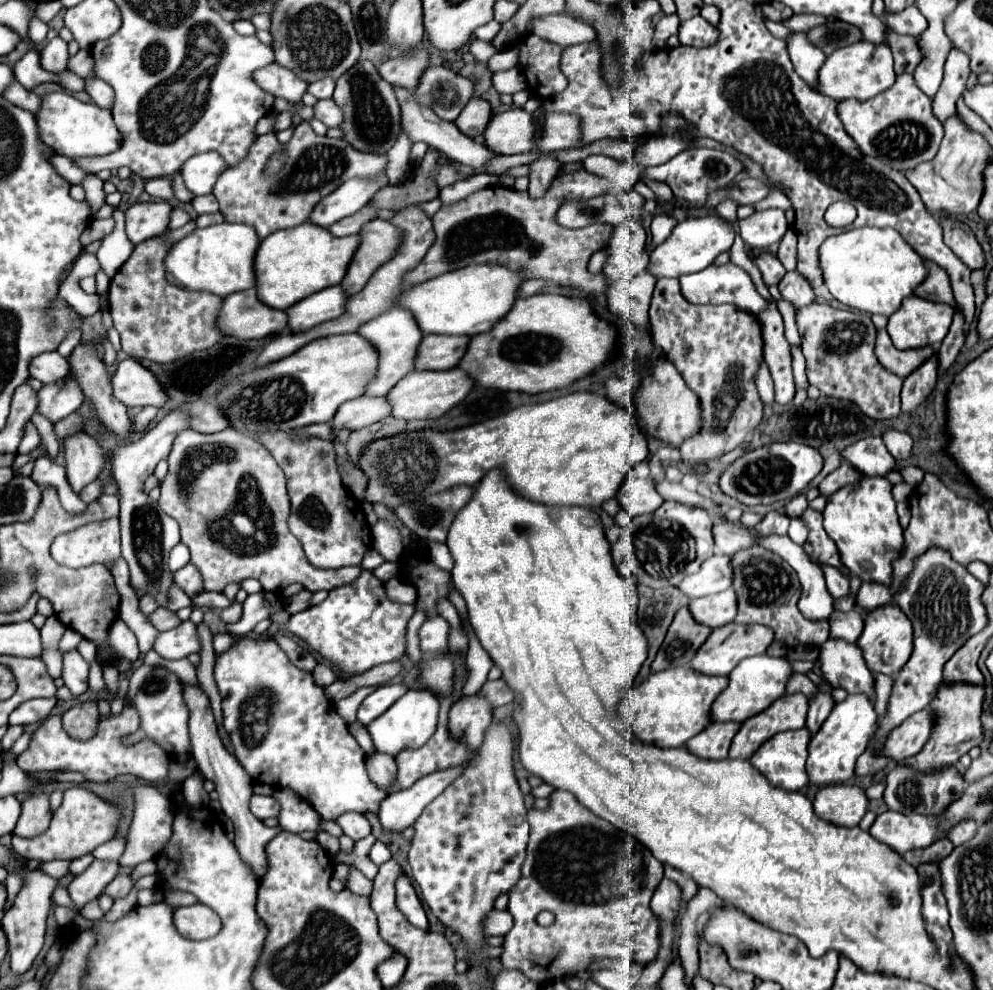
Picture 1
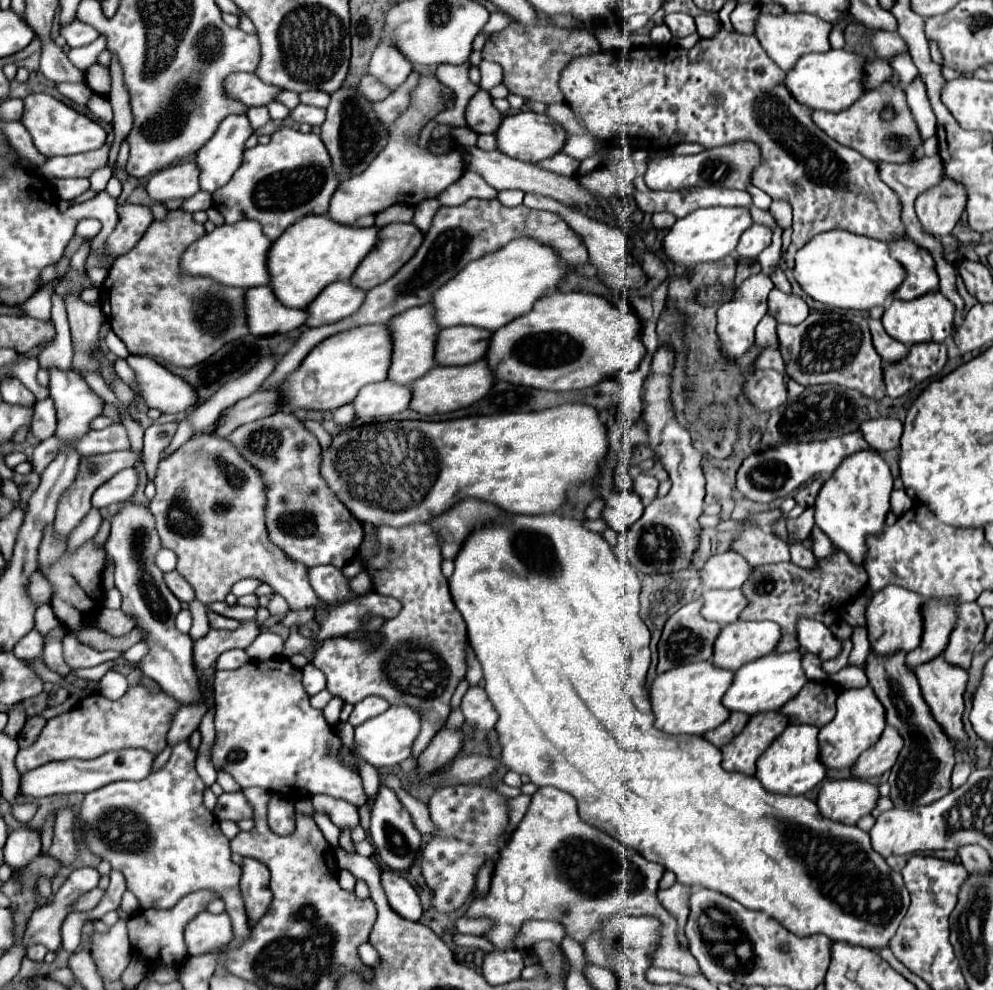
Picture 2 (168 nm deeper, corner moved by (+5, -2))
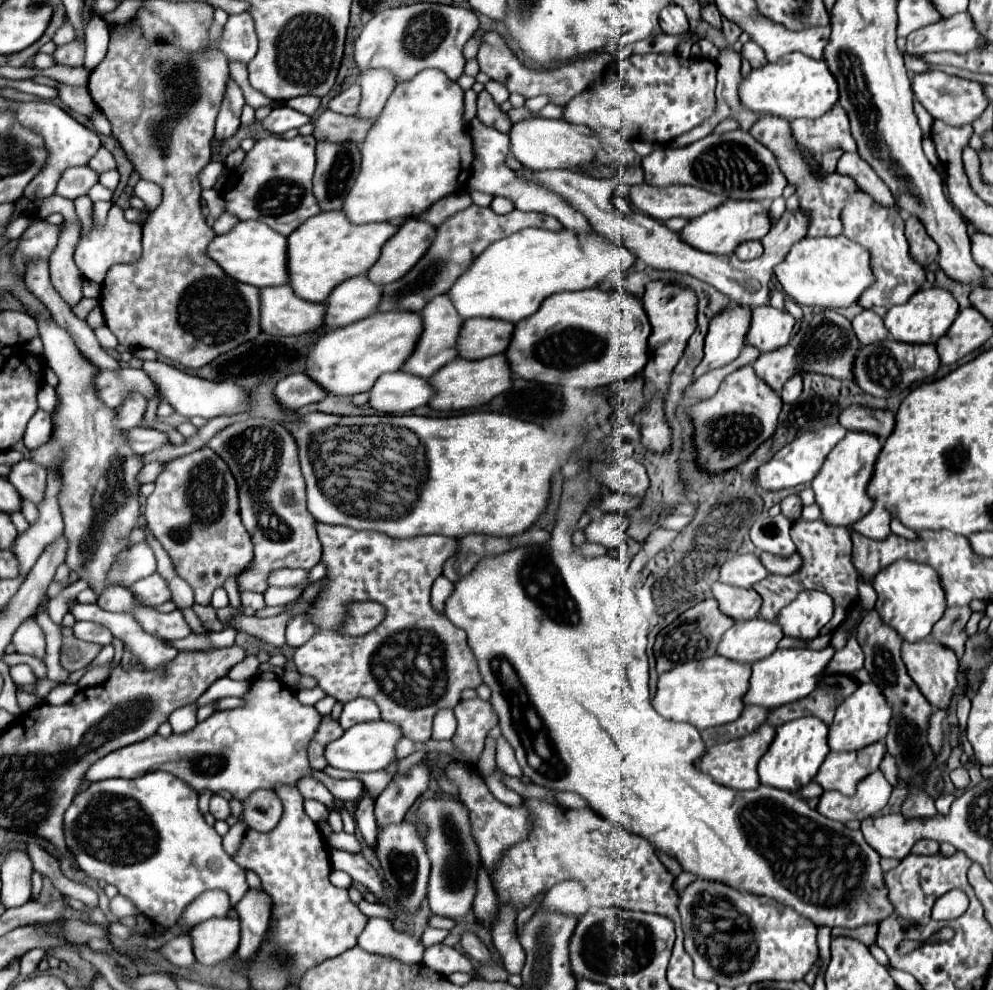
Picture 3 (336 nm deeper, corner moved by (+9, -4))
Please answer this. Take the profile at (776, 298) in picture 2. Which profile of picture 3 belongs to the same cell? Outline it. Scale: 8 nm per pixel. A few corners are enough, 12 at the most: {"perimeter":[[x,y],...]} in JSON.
{"perimeter":[[774,307],[752,311],[746,345],[760,353],[790,341],[794,319]]}

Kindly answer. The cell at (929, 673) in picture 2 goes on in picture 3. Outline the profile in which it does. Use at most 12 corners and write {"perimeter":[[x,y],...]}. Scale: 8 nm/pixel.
{"perimeter":[[904,641],[902,661],[922,695],[946,709],[958,659],[934,641]]}

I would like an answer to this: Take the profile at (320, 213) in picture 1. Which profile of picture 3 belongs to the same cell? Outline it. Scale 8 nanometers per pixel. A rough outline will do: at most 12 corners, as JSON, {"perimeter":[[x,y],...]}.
{"perimeter":[[440,69],[396,85],[342,207],[420,217],[462,191],[464,91]]}

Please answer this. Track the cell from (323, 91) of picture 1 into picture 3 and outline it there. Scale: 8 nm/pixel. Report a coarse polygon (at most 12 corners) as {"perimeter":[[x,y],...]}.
{"perimeter":[[294,97],[286,105],[314,115],[320,97]]}

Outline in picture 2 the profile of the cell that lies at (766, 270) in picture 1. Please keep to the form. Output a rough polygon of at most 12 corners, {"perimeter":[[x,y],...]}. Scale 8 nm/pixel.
{"perimeter":[[752,273],[718,309],[720,351],[736,361],[752,343],[774,289]]}

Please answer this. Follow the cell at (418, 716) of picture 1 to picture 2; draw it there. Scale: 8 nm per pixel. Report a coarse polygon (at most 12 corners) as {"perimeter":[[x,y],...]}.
{"perimeter":[[392,705],[356,729],[360,755],[376,769],[410,757],[420,713]]}

